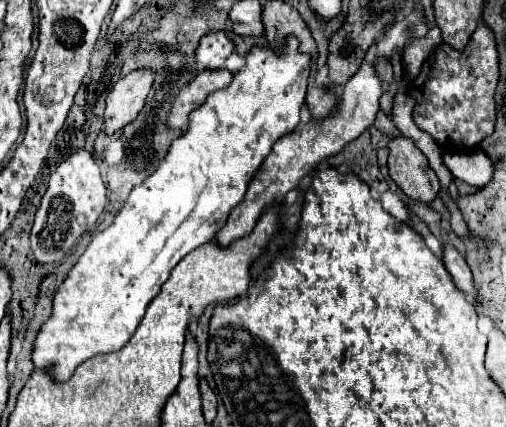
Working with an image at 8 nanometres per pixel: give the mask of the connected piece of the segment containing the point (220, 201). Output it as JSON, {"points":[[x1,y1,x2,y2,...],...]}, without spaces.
{"points":[[294,35,286,37,282,51,260,45,252,47,246,55,246,65,234,73,230,85,210,93,204,105,192,111,188,129,172,141,156,173,132,189,128,201,118,211,110,227,92,239,84,255,68,273,66,281,58,287,52,317,44,321,34,341,34,369,46,369,52,373,50,377,54,381,68,381,82,361,122,349,142,321,148,303,160,293,178,261,216,237,230,211,244,199,252,177,260,169,272,145,300,123,312,57,308,53,300,53,298,47,300,41]]}

